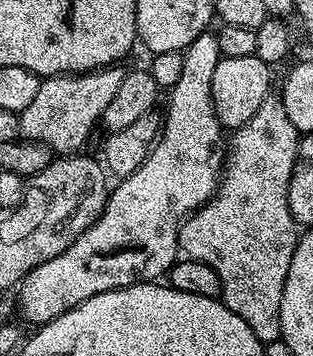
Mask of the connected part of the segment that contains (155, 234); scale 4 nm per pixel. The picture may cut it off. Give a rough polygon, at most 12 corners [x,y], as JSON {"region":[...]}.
{"region":[[219,42],[183,53],[159,137],[65,252],[20,281],[48,324],[159,281],[215,194]]}

